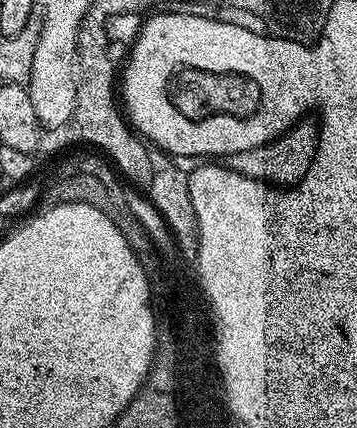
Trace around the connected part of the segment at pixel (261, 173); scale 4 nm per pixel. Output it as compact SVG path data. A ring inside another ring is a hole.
M322 99L310 103L290 121L287 129L273 132L268 143L253 146L248 151L232 151L232 171L242 175L242 181L250 179L254 184L269 183L268 181L303 181L310 173L310 157L316 151L320 139L323 139L327 116L325 107L325 100Z

